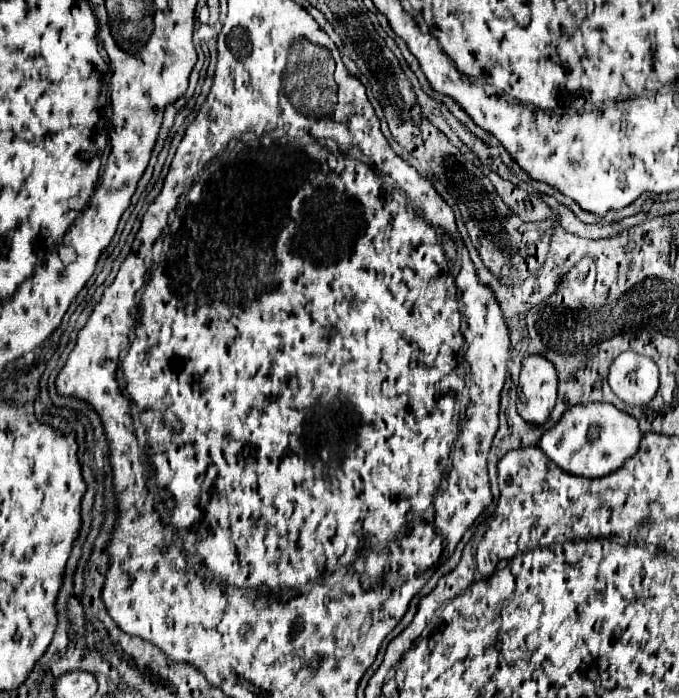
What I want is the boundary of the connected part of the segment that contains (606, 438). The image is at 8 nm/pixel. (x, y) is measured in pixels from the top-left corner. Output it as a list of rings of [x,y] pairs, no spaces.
[[[585,404],[569,408],[561,420],[543,434],[539,446],[561,470],[575,476],[601,478],[619,470],[625,460],[635,456],[641,438],[639,422],[629,412],[613,404]]]

